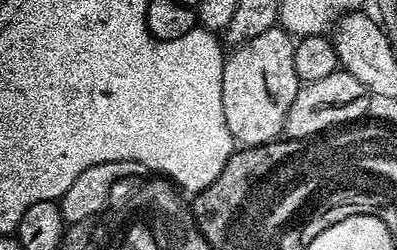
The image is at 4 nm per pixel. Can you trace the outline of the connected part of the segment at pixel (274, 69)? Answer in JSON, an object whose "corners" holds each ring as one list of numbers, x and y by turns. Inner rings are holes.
{"corners":[[271,28,250,42,235,45,222,70,222,114,226,114,233,141,240,146,272,143,283,133,290,102,300,85,298,74,294,74,294,40,283,28]]}

